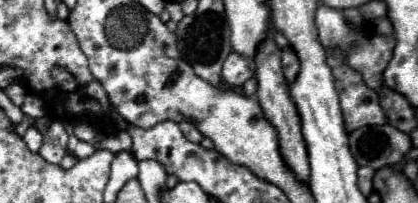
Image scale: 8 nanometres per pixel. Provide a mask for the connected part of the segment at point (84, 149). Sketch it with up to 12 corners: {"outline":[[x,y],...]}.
{"outline":[[69,135],[67,153],[85,159],[95,153],[89,143]]}

